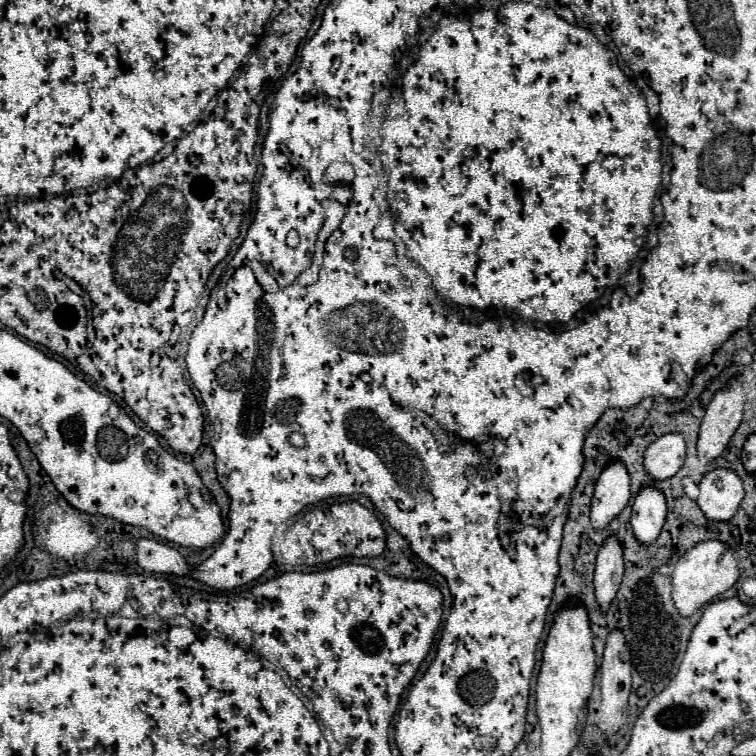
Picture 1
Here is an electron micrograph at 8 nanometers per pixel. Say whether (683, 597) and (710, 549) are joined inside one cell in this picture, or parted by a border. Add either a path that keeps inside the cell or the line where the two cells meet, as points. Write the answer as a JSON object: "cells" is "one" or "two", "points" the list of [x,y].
{"cells":"one","points":[[684,589]]}

